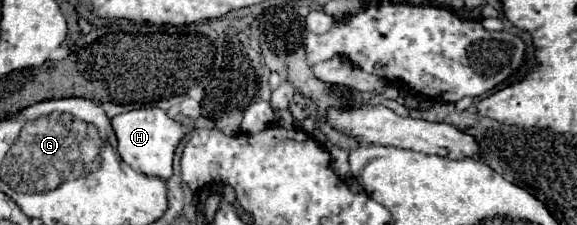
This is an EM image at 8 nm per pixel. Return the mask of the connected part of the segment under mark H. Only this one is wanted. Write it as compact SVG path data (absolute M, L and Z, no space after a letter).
M145 106L125 114L119 114L111 120L113 132L117 136L119 142L119 154L121 158L137 172L145 174L145 176L157 176L167 180L173 174L173 152L179 144L179 140L183 138L183 130L181 126L171 120L165 110L157 108L157 106Z

